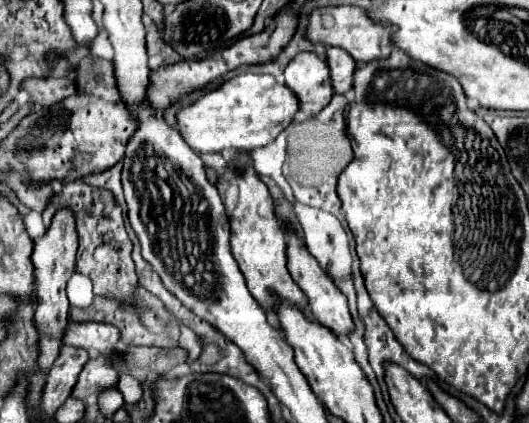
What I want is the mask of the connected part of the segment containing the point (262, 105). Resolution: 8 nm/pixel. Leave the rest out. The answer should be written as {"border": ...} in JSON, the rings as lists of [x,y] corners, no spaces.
{"border":[[[238,74],[216,90],[202,94],[188,108],[176,112],[178,132],[196,154],[222,150],[256,150],[270,144],[298,112],[294,92],[268,74]]]}

